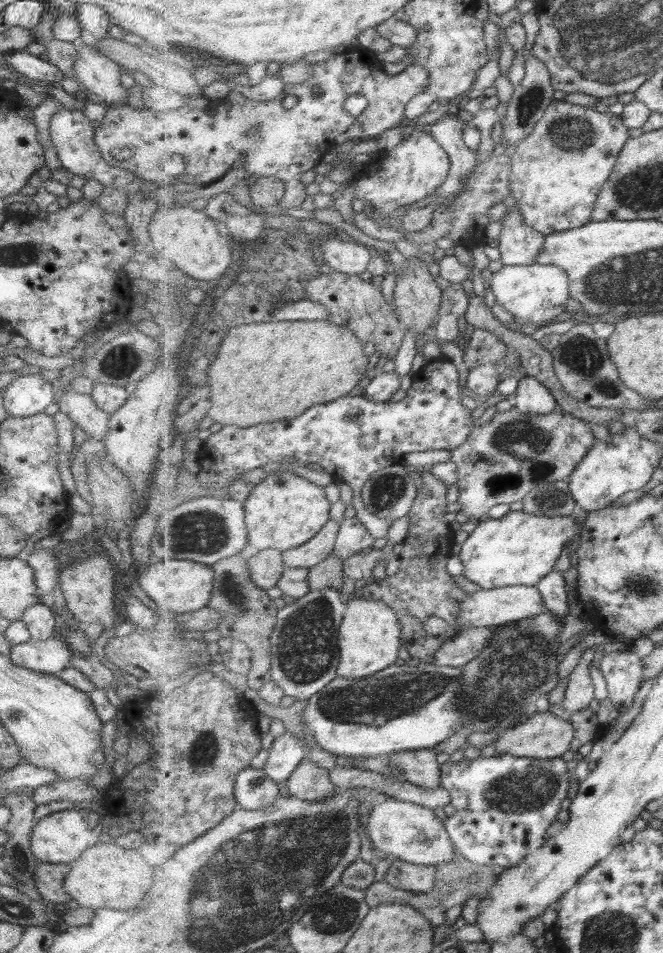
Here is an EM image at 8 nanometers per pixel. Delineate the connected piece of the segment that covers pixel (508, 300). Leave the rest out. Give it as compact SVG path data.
M551 264L504 265L501 270L492 273L489 296L491 302L502 305L516 322L547 326L569 306L567 300L572 298L570 277L565 269Z

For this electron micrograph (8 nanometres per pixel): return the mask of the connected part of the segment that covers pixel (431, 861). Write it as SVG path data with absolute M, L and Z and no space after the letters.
M393 797L371 810L370 817L364 822L374 848L384 854L389 852L397 859L437 867L456 857L457 848L446 825L437 818L434 810L423 805Z

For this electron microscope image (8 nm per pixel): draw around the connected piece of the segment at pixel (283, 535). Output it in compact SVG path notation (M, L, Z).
M282 468L268 474L263 483L255 486L251 496L244 502L244 507L246 508L246 525L248 526L250 544L259 551L275 548L283 552L303 547L303 544L309 543L309 540L326 526L331 519L332 502L327 498L325 488Z

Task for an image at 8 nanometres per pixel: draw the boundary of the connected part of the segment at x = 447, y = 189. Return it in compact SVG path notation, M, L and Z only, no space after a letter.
M455 109L445 115L447 117L441 116L428 129L450 156L450 175L446 178L446 182L435 190L435 195L453 199L454 194L458 194L461 186L464 186L463 178L468 176L471 170L475 170L479 156L464 141L464 128L469 122L457 119Z

